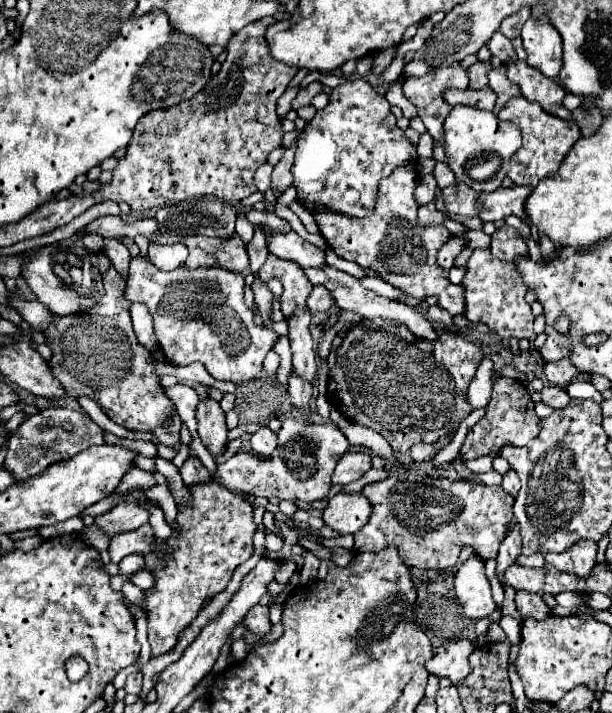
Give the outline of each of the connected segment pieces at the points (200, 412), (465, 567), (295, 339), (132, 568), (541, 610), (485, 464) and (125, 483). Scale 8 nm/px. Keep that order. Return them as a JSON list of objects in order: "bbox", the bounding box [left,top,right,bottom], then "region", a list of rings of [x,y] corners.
[{"bbox":[197,399,227,457],"region":[[[205,399],[197,405],[197,423],[199,423],[199,437],[209,449],[213,457],[221,457],[227,449],[227,425],[225,413],[221,411],[219,403],[213,399]]]},{"bbox":[455,555,497,621],"region":[[[479,555],[461,563],[455,573],[455,595],[467,619],[477,621],[489,617],[497,609],[491,597],[489,579],[485,577],[485,563]]]},{"bbox":[287,313,317,383],"region":[[[295,313],[287,319],[289,323],[289,341],[293,353],[293,373],[307,383],[313,383],[317,373],[317,353],[313,349],[313,339],[309,333],[309,313]]]},{"bbox":[119,553,145,575],"region":[[[133,553],[124,557],[119,563],[120,574],[130,575],[145,569],[145,560],[141,554]]]},{"bbox":[517,593,551,619],"region":[[[517,593],[517,609],[521,611],[523,617],[533,617],[533,619],[543,619],[551,615],[551,609],[545,605],[539,593]]]},{"bbox":[461,453,493,473],"region":[[[489,453],[489,455],[483,455],[483,457],[479,457],[479,459],[475,459],[475,461],[465,461],[465,459],[461,459],[463,461],[463,465],[465,467],[469,467],[471,471],[475,471],[475,473],[485,473],[485,471],[489,471],[493,465],[493,453]]]},{"bbox":[113,465,153,493],"region":[[[133,465],[133,467],[125,473],[125,477],[121,479],[119,487],[117,487],[113,493],[125,493],[125,491],[131,491],[131,489],[147,489],[147,487],[153,485],[151,479],[153,479],[153,477],[151,477],[149,471],[143,471],[143,469],[139,469],[137,465]]]}]

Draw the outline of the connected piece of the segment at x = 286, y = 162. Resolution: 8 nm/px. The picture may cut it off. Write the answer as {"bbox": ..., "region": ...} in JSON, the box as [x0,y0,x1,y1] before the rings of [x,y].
{"bbox":[271,143,295,191],"region":[[[295,143],[291,149],[285,151],[281,161],[275,165],[273,175],[271,175],[271,191],[287,191],[291,187],[291,183],[293,183],[293,175],[291,175],[293,155],[295,155]]]}

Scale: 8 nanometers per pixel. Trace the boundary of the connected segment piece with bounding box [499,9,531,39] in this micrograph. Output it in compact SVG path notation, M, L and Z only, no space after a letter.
M521 9L519 13L515 13L515 17L503 19L499 31L501 31L505 37L509 37L509 39L519 37L519 35L521 35L521 27L523 27L525 21L529 19L529 11L531 11L531 9Z

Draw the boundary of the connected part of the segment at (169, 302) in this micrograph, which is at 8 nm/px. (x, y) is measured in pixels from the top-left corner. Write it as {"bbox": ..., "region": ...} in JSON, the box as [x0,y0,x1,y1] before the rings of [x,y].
{"bbox":[127,257,279,383],"region":[[[143,257],[131,259],[129,273],[127,299],[147,305],[159,349],[169,363],[189,365],[201,361],[211,377],[233,383],[245,383],[261,375],[263,361],[275,347],[279,335],[273,329],[253,323],[253,313],[245,305],[243,275],[215,267],[161,271]]]}

